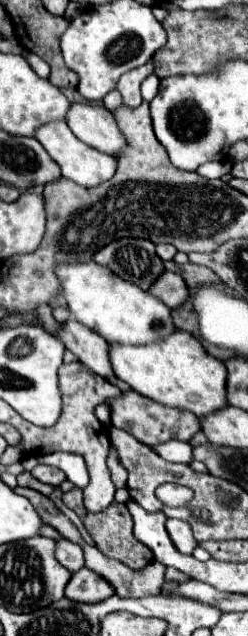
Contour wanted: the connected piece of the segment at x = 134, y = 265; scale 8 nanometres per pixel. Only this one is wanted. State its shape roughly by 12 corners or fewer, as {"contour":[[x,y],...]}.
{"contour":[[117,239],[93,259],[149,289],[163,271],[155,245]]}

